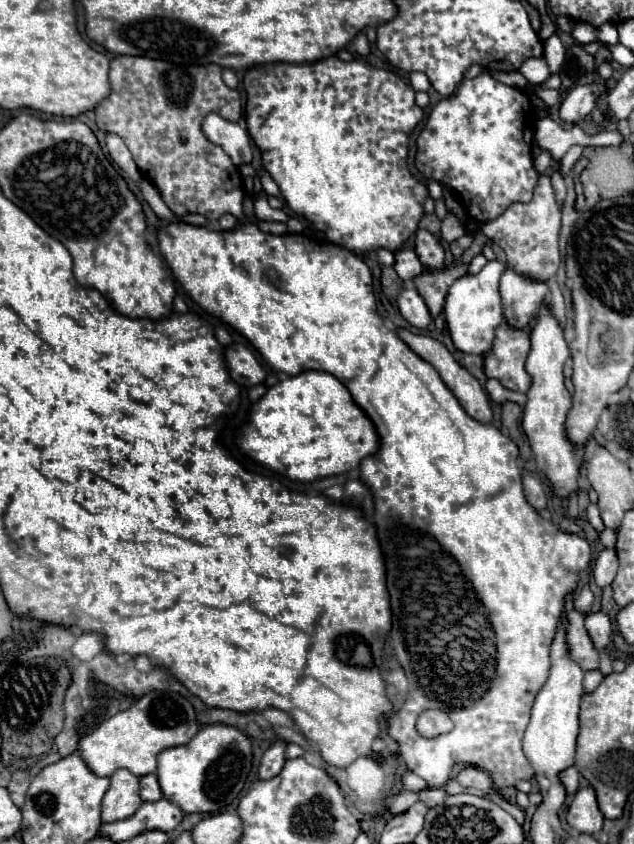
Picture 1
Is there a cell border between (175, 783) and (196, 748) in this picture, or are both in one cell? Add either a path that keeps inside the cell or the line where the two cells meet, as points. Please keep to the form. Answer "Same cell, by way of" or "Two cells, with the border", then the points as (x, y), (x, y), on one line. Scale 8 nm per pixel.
Same cell, by way of (192, 765)

